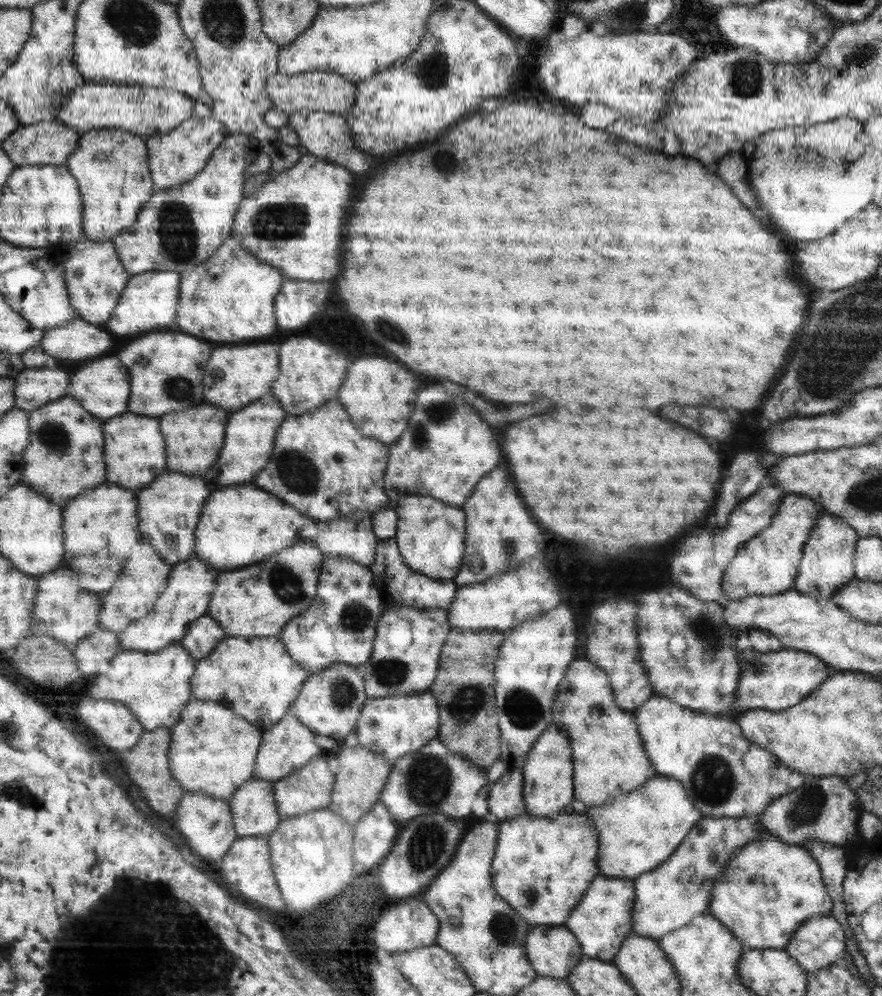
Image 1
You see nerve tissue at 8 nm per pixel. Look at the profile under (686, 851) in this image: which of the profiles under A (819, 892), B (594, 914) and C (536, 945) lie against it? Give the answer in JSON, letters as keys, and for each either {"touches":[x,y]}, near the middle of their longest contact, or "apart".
{"A":{"touches":[723,869]},"B":{"touches":[631,906]},"C":"apart"}

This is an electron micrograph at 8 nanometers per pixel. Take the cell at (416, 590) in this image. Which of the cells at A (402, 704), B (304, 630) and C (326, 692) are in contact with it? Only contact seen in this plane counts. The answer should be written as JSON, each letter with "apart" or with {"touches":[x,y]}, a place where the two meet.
{"A":"apart","B":{"touches":[376,586]},"C":"apart"}

